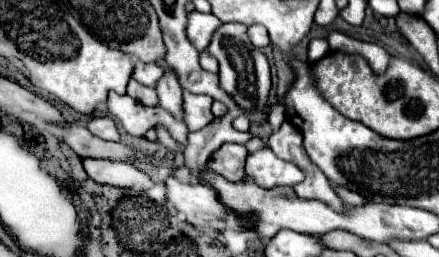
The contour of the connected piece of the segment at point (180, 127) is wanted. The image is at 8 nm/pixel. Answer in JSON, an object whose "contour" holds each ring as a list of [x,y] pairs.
{"contour":[[[109,92],[107,106],[109,106],[109,112],[115,118],[119,118],[119,122],[123,124],[123,128],[131,136],[141,136],[143,138],[147,130],[151,130],[157,124],[161,124],[161,126],[167,128],[176,141],[183,146],[187,144],[189,130],[185,123],[173,118],[161,106],[149,108],[149,106],[143,106],[143,104],[131,100],[127,94],[125,96],[119,96],[115,92]]]}

